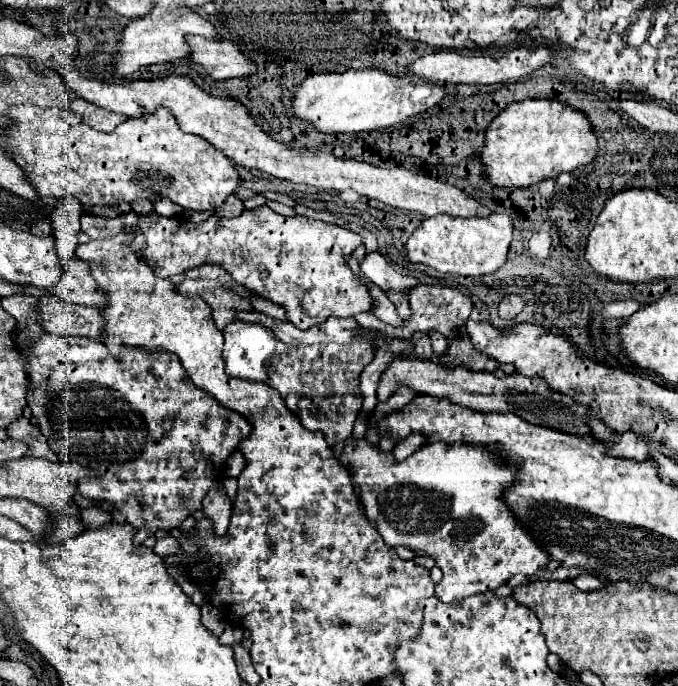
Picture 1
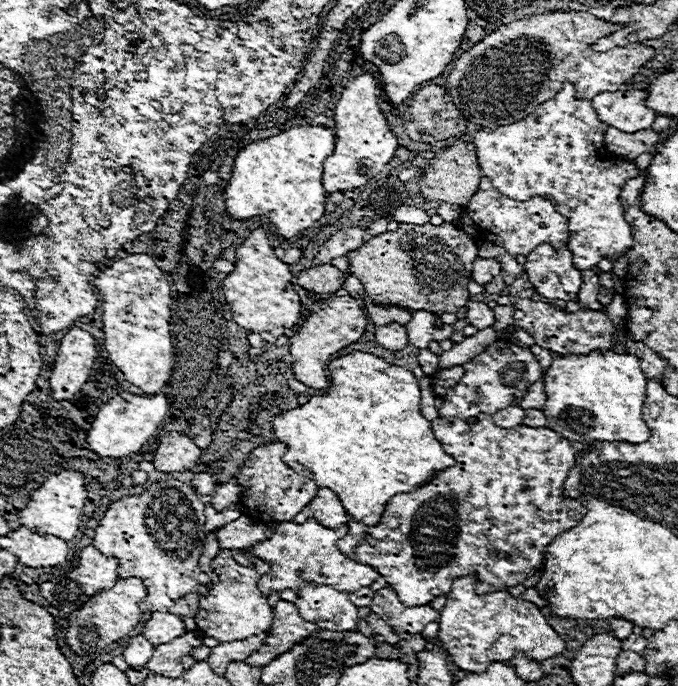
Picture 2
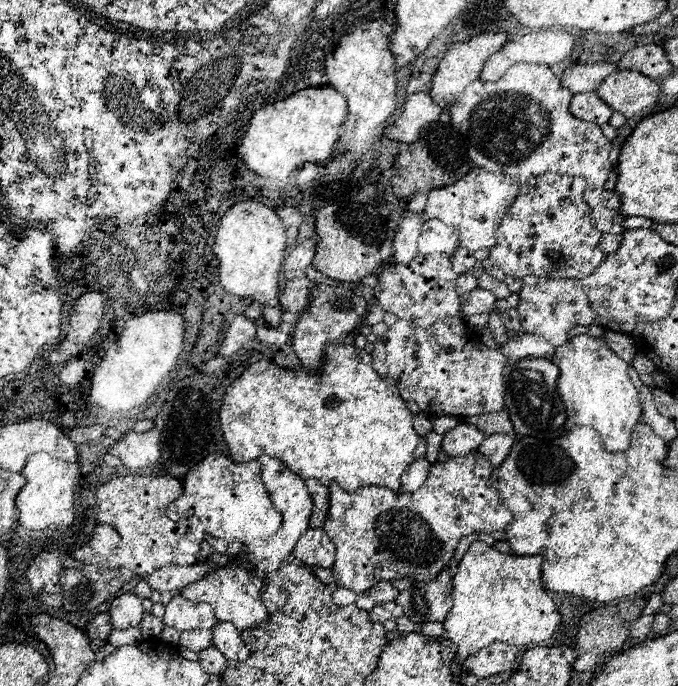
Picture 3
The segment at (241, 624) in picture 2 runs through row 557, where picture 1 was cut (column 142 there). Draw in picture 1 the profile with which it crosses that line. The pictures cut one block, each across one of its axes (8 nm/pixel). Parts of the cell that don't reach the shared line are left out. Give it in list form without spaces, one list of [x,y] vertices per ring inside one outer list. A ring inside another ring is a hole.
[[[260,206],[254,210],[244,210],[240,216],[234,216],[234,218],[210,216],[208,220],[200,224],[188,222],[182,216],[166,218],[152,212],[148,216],[140,216],[136,228],[138,232],[146,236],[146,248],[142,252],[144,260],[160,278],[166,278],[166,276],[170,278],[204,264],[216,264],[224,268],[244,288],[286,308],[288,320],[300,330],[308,330],[310,326],[320,324],[330,316],[350,318],[350,316],[356,316],[358,312],[370,312],[374,308],[374,300],[368,288],[360,284],[360,280],[350,270],[346,260],[348,256],[352,256],[354,248],[362,246],[362,238],[360,234],[344,226],[312,220],[306,216],[282,216],[268,206]]]

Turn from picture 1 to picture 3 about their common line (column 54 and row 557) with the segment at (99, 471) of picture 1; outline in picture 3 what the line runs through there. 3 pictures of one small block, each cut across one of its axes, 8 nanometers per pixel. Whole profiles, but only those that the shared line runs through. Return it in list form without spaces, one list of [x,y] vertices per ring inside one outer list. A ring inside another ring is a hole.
[[[472,452],[462,458],[448,458],[446,462],[432,464],[426,482],[412,494],[392,492],[382,486],[368,486],[350,494],[342,490],[338,482],[332,482],[328,486],[330,496],[324,530],[336,546],[332,570],[336,574],[338,586],[362,594],[372,590],[380,580],[400,580],[404,576],[412,576],[418,582],[432,580],[442,570],[446,570],[446,564],[450,562],[462,538],[470,534],[490,534],[504,530],[512,522],[512,514],[502,506],[482,506],[482,494],[486,492],[492,470],[494,468],[488,458]]]

